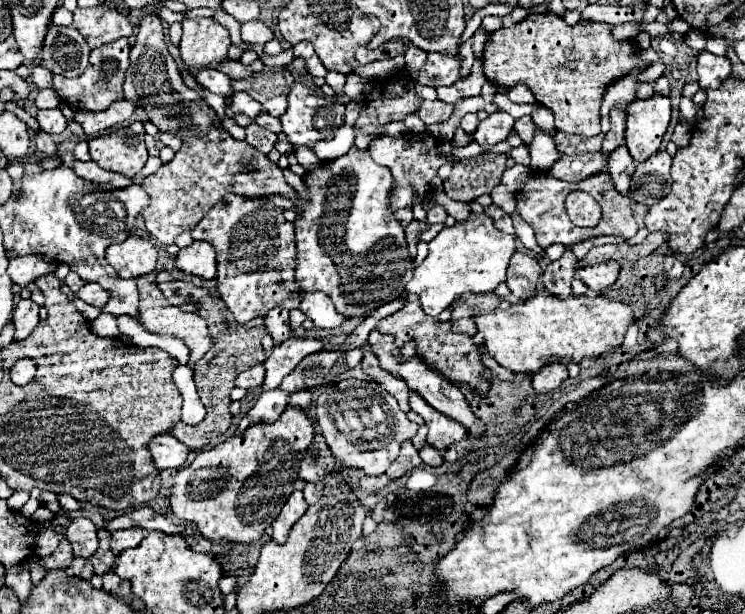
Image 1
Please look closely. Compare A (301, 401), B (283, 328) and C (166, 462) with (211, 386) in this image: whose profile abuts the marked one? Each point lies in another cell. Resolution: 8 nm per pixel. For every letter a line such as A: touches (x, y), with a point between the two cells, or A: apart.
A: apart
B: touches (264, 325)
C: touches (180, 440)

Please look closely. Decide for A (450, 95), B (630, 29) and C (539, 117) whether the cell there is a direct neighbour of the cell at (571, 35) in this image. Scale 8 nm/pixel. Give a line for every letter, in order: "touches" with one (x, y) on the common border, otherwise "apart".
A: touches (483, 69)
B: touches (613, 35)
C: touches (552, 115)

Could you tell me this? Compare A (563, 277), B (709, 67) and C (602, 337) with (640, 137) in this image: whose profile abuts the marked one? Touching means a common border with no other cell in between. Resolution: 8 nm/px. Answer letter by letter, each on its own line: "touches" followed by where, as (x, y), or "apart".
A: apart
B: apart
C: apart

